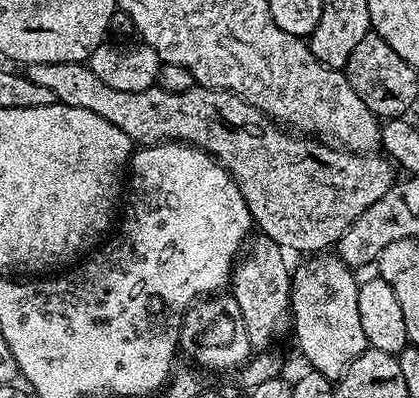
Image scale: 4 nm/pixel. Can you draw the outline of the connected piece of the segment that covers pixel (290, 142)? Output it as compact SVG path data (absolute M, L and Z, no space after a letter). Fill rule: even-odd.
M32 62L25 67L25 76L28 80L32 80L32 84L41 84L43 88L48 88L52 92L52 96L63 106L71 106L72 108L88 108L88 112L96 112L96 116L104 116L104 120L108 120L108 124L116 124L116 128L120 128L120 132L124 132L130 137L131 143L141 144L142 146L155 146L158 142L184 142L188 146L200 148L204 153L211 154L223 168L232 176L232 180L240 188L240 196L244 196L244 204L248 204L248 212L250 213L250 221L255 227L258 226L263 235L272 240L276 240L276 244L280 244L283 250L293 252L299 250L302 256L310 256L315 252L326 252L329 248L337 247L342 241L344 232L348 232L348 228L360 216L364 216L364 212L368 212L368 208L372 208L372 204L376 204L376 200L380 200L380 196L384 196L384 192L388 192L388 188L393 186L396 181L395 167L389 158L378 152L368 154L356 154L352 150L345 148L337 148L333 150L330 145L322 140L315 140L310 136L303 136L298 132L287 132L273 118L268 117L264 112L260 112L251 102L234 94L231 90L213 90L207 86L195 85L188 92L168 92L161 90L157 84L149 86L146 90L140 92L120 92L116 88L111 88L109 84L104 84L104 80L100 80L100 76L96 76L96 72L90 70L89 65L80 62ZM378 178L378 186L370 186Z

